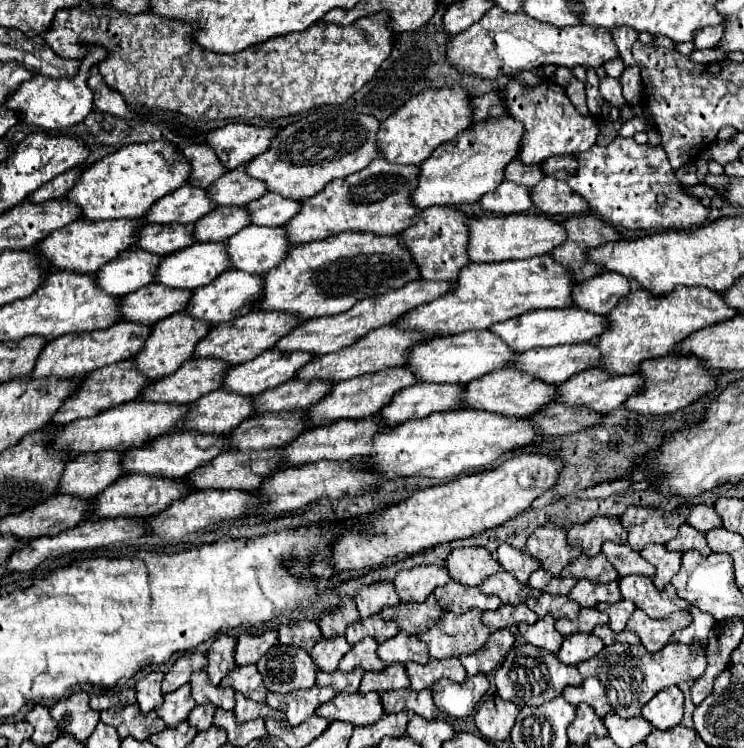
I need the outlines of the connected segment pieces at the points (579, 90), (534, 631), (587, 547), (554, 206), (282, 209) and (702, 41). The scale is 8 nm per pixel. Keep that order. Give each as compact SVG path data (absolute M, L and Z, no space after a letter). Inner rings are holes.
M577 78L571 80L571 84L567 86L567 96L571 98L575 110L581 114L581 116L589 116L589 108L587 108L587 102L585 102L585 84L579 82Z
M545 616L531 626L529 624L519 624L519 634L523 636L525 642L529 642L537 648L543 648L547 652L557 654L561 642L563 642L563 636L555 630L553 624L555 624L555 620L551 616Z
M595 516L591 522L579 526L571 526L567 532L567 544L571 548L579 546L585 556L595 556L601 552L601 546L605 540L617 540L619 544L627 542L627 532L621 526L619 520Z
M543 178L537 186L531 188L533 206L545 216L577 216L587 212L587 202L575 194L565 180Z
M267 192L265 196L249 202L247 214L255 226L281 226L299 212L301 202L291 202L289 198L279 198L279 194Z
M723 24L715 26L715 28L703 28L697 32L697 36L693 38L693 44L697 50L703 50L703 48L713 48L715 42L719 40L719 36L723 36Z

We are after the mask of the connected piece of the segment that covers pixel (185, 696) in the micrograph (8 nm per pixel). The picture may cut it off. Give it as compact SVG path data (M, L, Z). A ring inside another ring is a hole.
M181 686L179 690L167 694L163 704L155 712L159 718L163 718L167 726L179 726L181 722L187 720L193 706L195 706L195 700L191 698L189 686Z

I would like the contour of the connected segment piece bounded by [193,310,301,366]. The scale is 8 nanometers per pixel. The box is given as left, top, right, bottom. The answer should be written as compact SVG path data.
M253 310L231 322L211 326L207 336L197 342L193 358L217 358L235 366L239 362L247 362L259 356L261 352L269 350L283 334L293 330L295 324L301 324L301 322L295 322L295 318L287 318L287 314L259 314L259 310Z

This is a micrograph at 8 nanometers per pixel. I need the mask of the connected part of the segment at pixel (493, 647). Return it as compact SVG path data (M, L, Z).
M495 630L491 632L489 640L477 654L471 656L459 656L463 668L467 670L467 676L475 674L491 674L507 656L507 652L513 646L513 632L511 630Z

